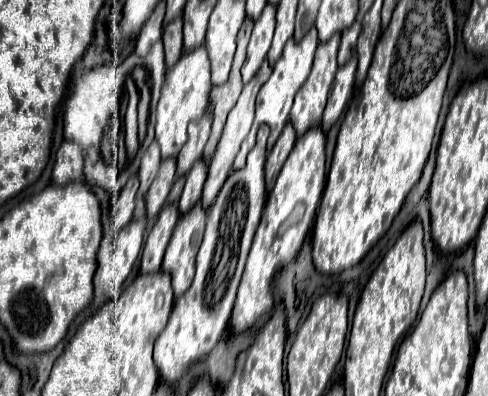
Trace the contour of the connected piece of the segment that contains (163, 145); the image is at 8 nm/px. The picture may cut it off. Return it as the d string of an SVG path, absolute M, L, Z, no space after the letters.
M204 46L186 52L166 74L166 80L162 84L162 94L156 106L156 142L160 144L162 158L170 158L180 152L182 144L186 142L188 124L196 122L204 114L204 108L208 106L210 90L212 90L210 60Z

